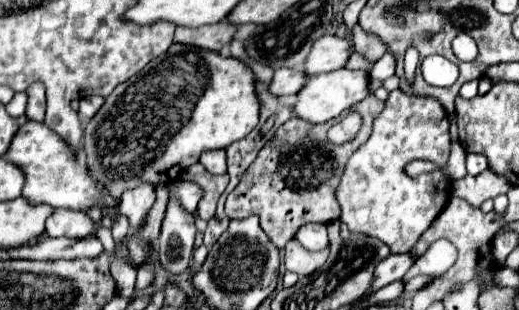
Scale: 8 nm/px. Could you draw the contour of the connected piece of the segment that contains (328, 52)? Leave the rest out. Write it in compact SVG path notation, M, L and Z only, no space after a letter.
M324 35L318 41L314 41L312 51L306 59L306 75L318 75L318 73L328 73L334 69L342 69L350 55L354 53L354 47L350 45L348 37L338 37L338 35Z

